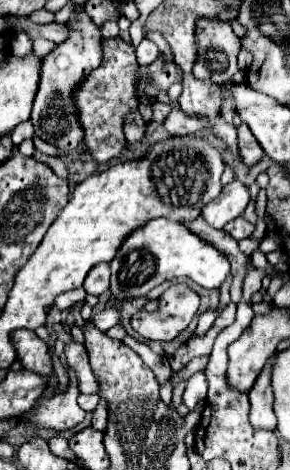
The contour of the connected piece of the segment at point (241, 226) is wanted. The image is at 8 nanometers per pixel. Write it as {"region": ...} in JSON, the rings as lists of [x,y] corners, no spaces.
{"region":[[[238,217],[238,219],[230,221],[230,223],[224,227],[224,231],[230,233],[236,241],[240,241],[240,239],[244,239],[244,237],[250,237],[250,235],[254,233],[254,229],[256,229],[254,223],[246,221],[244,217]]]}

